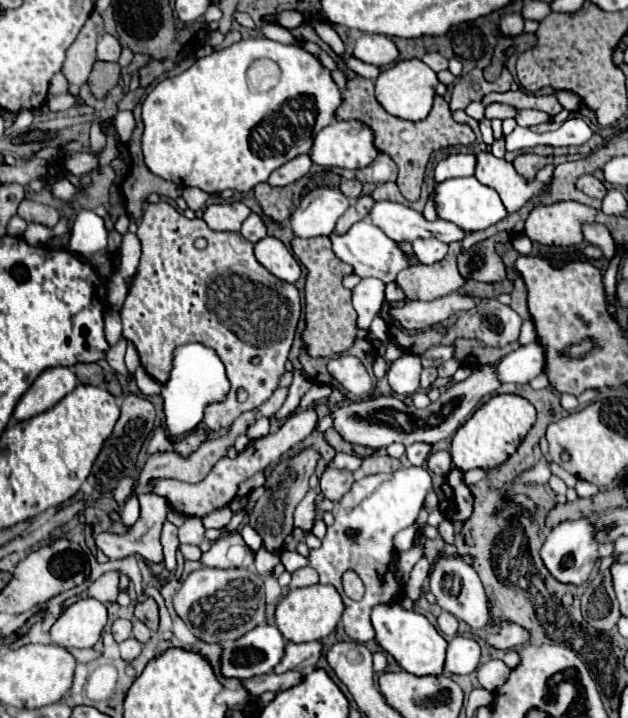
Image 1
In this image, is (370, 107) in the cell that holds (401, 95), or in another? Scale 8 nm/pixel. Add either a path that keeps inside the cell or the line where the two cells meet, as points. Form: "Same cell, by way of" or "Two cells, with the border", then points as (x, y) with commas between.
Two cells, with the border (375, 81), (376, 100), (380, 102), (382, 108), (392, 114), (392, 116), (412, 122), (424, 120), (430, 114), (434, 98), (437, 95)

